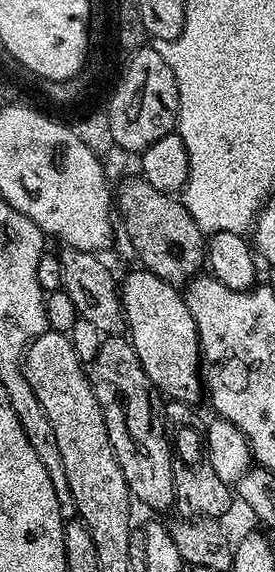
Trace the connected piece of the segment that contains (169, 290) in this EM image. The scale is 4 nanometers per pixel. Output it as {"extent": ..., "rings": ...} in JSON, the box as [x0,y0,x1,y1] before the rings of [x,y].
{"extent":[120,270,204,404],"rings":[[[137,270],[128,272],[126,280],[120,283],[124,323],[128,328],[130,343],[136,349],[136,357],[140,357],[140,365],[144,373],[148,373],[154,388],[167,400],[197,404],[201,395],[203,398],[204,384],[196,321],[188,309],[183,292],[175,284],[156,277],[156,273],[151,271]]]}

